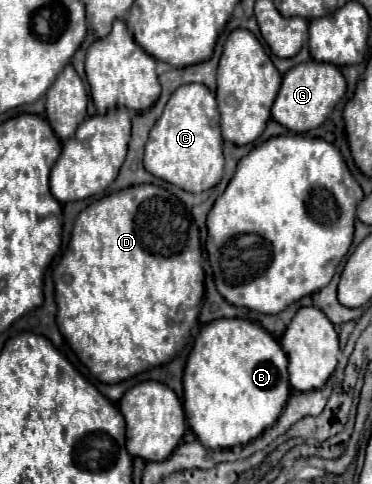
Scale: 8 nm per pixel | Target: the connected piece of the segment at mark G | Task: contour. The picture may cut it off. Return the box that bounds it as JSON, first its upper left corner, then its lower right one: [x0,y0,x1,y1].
[272,62,346,132]

